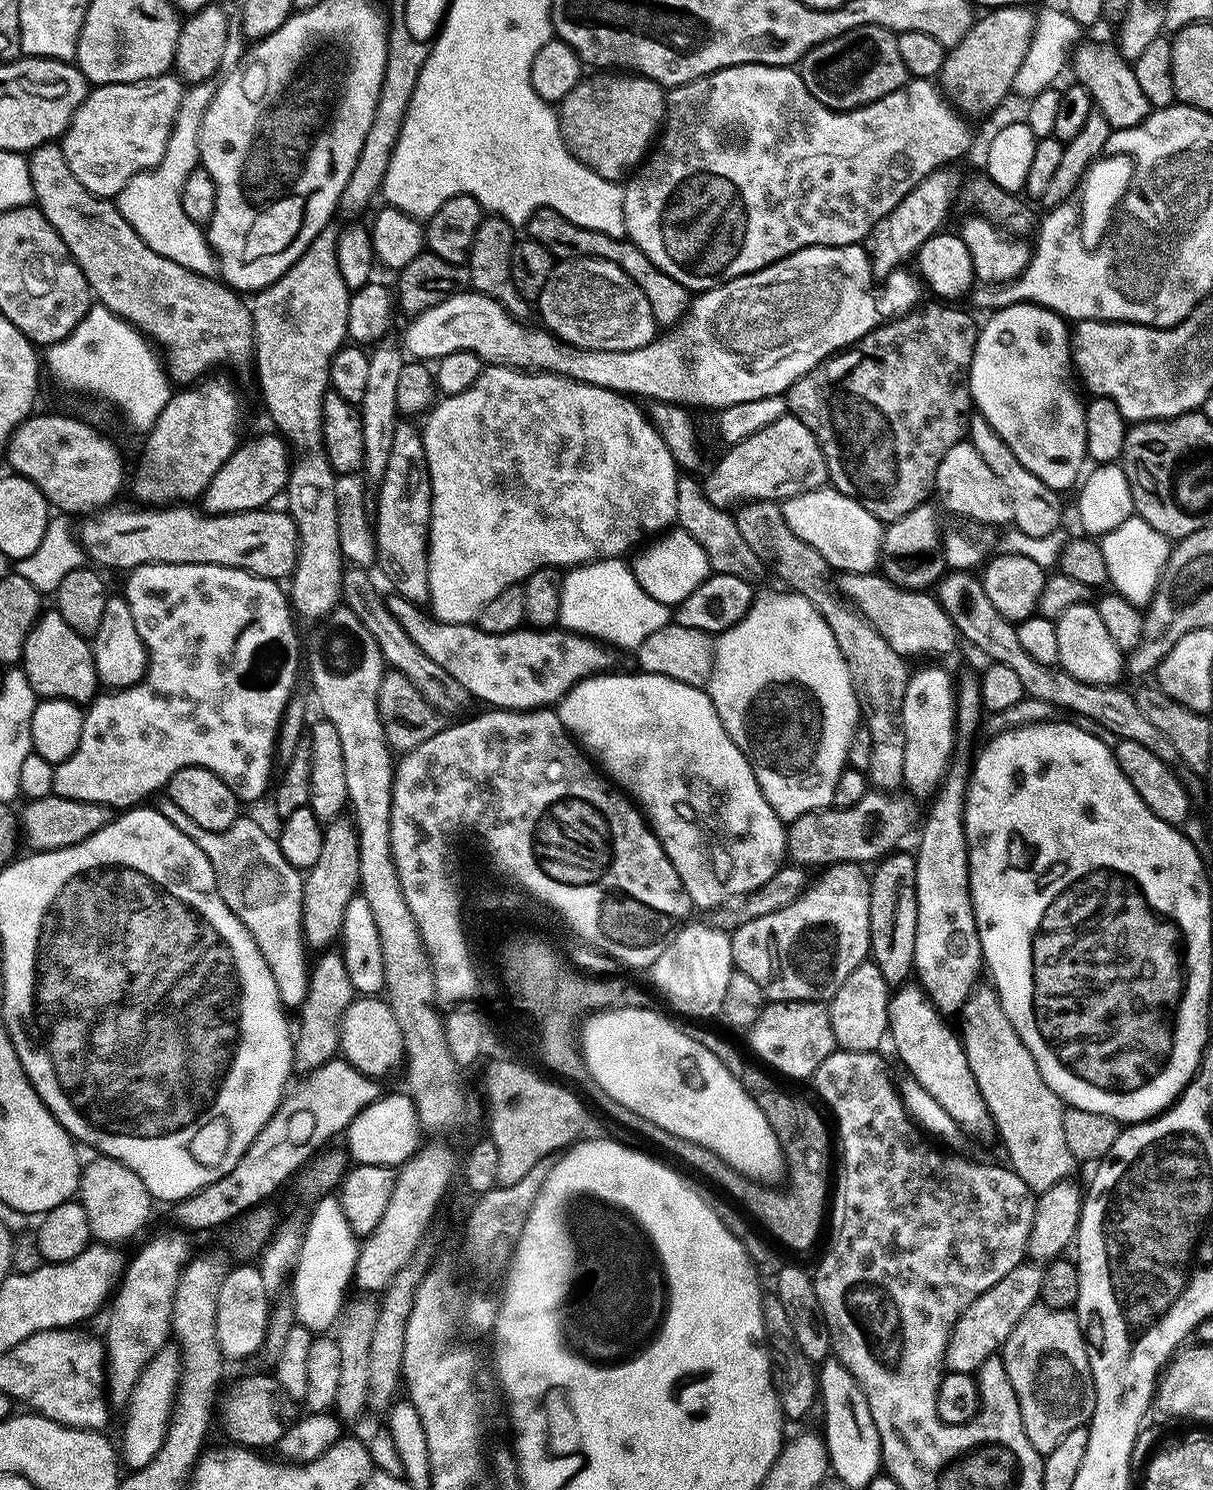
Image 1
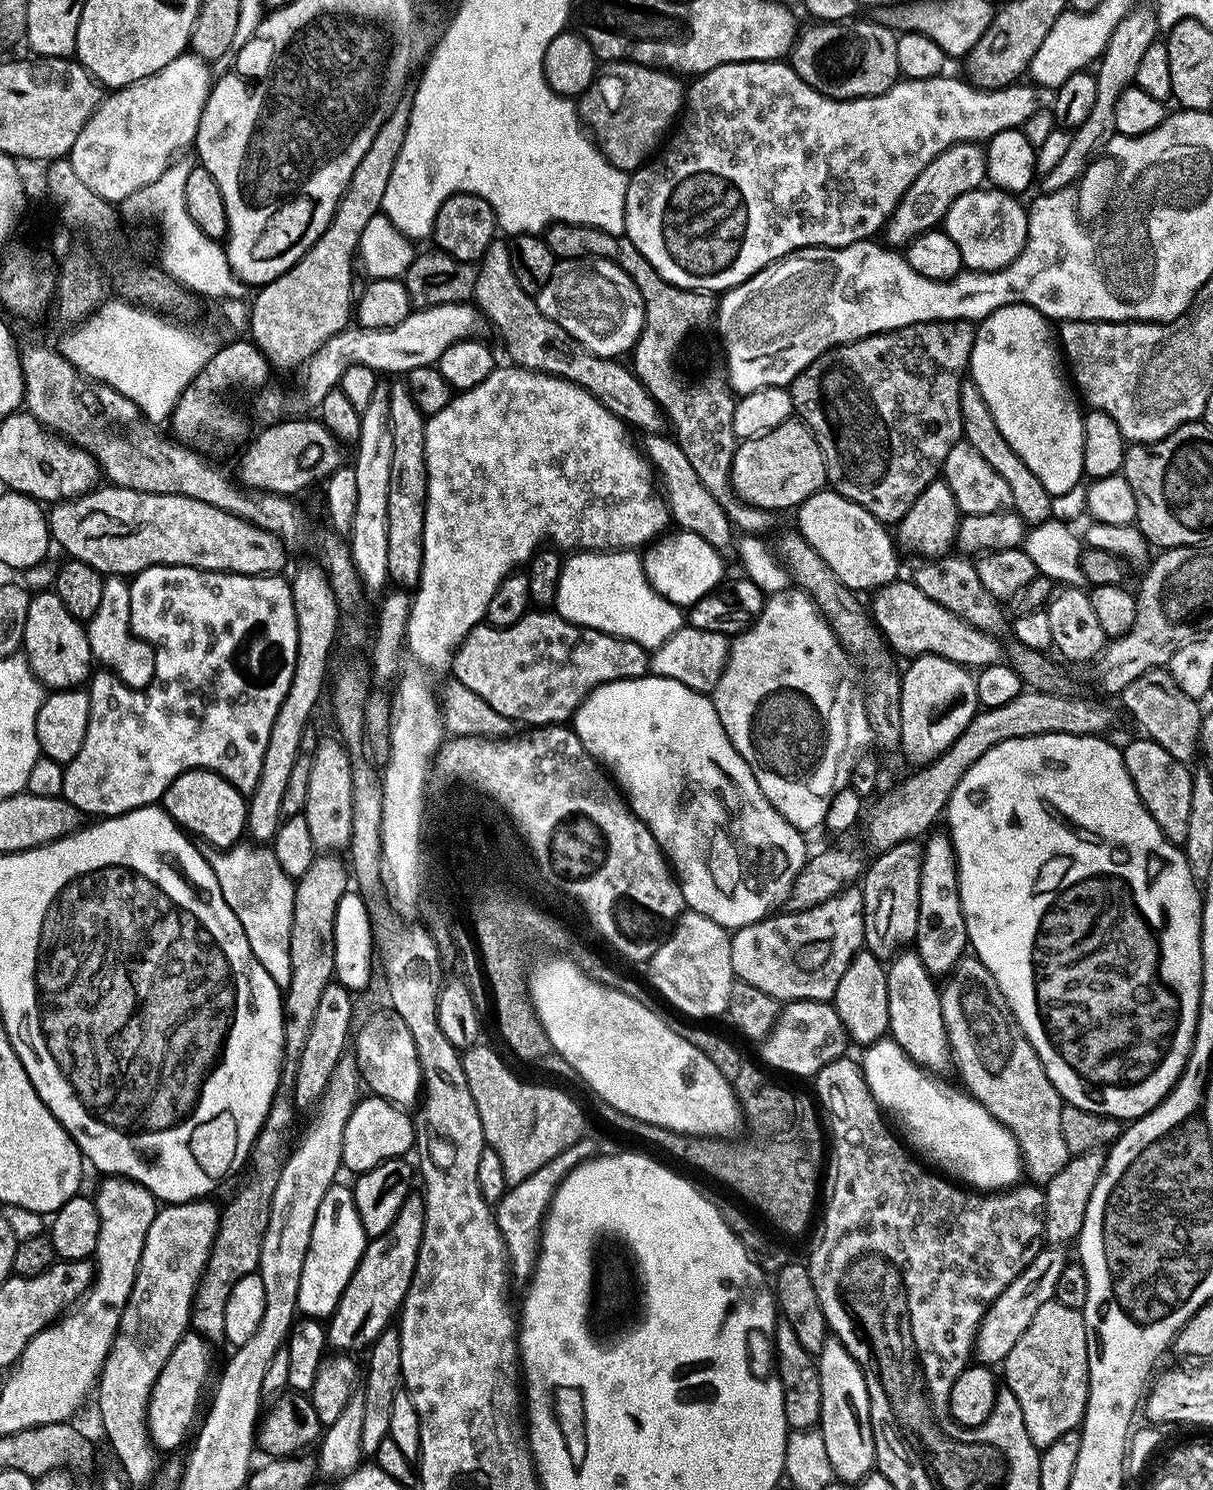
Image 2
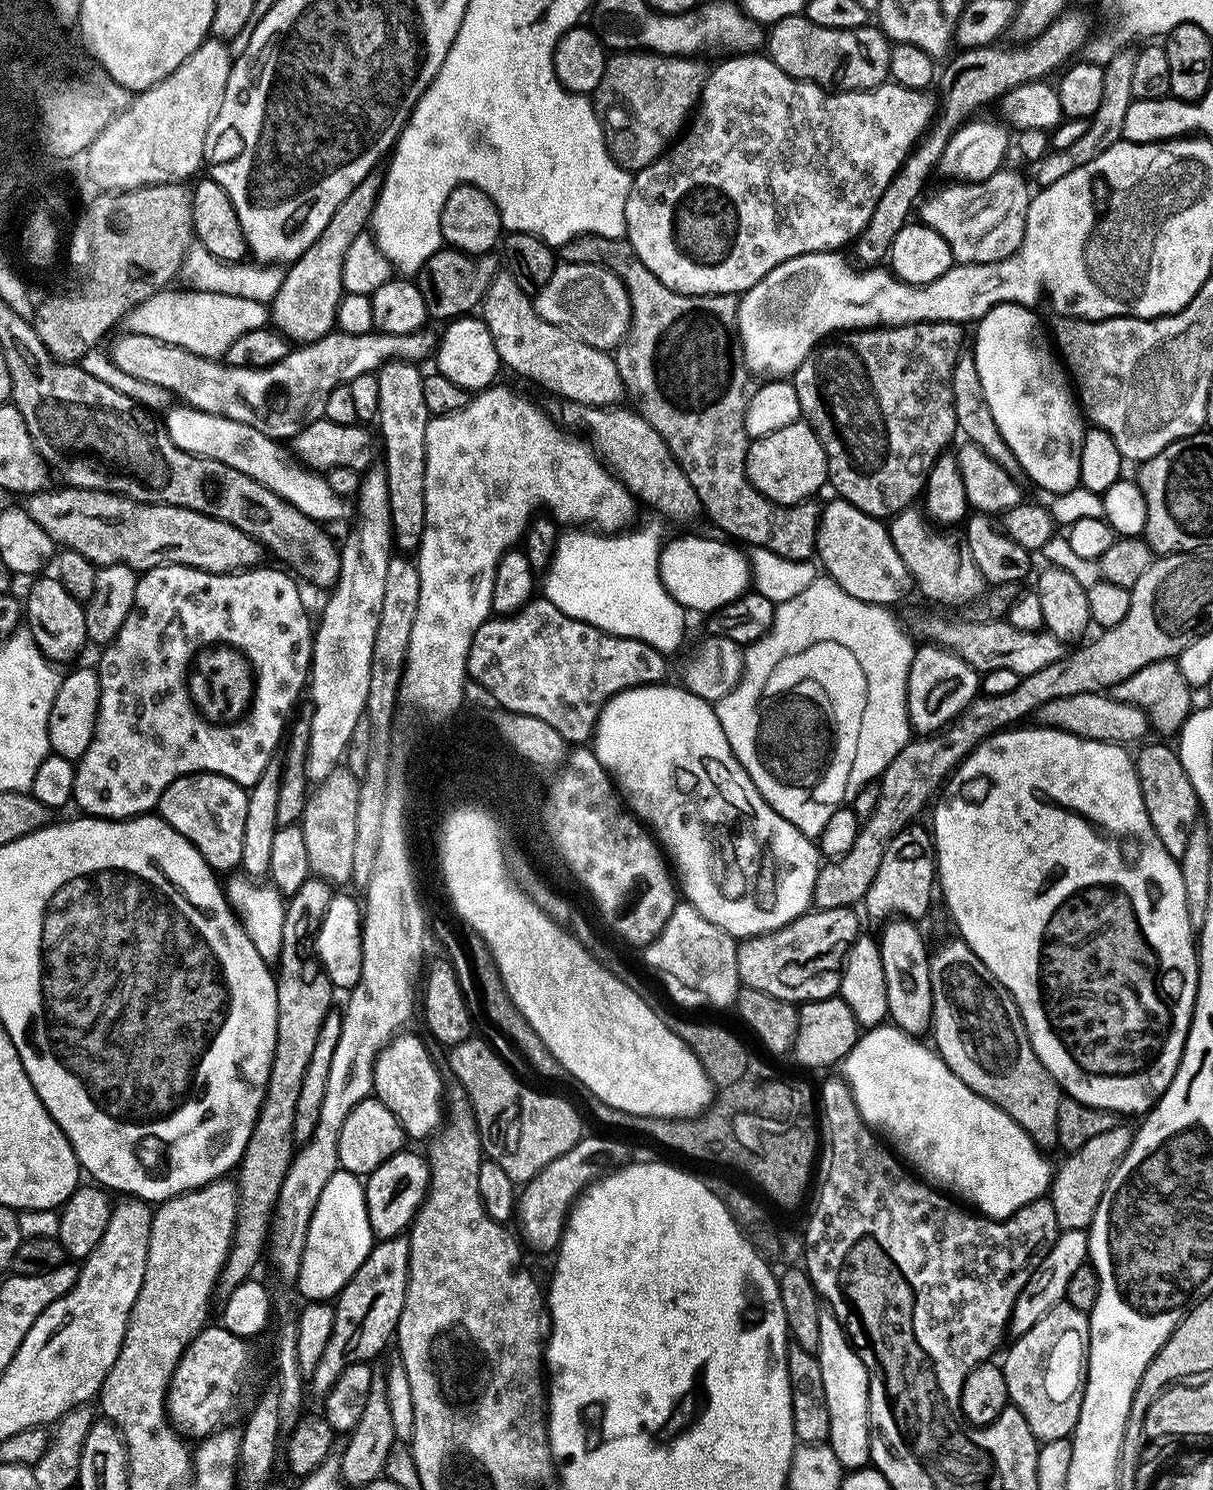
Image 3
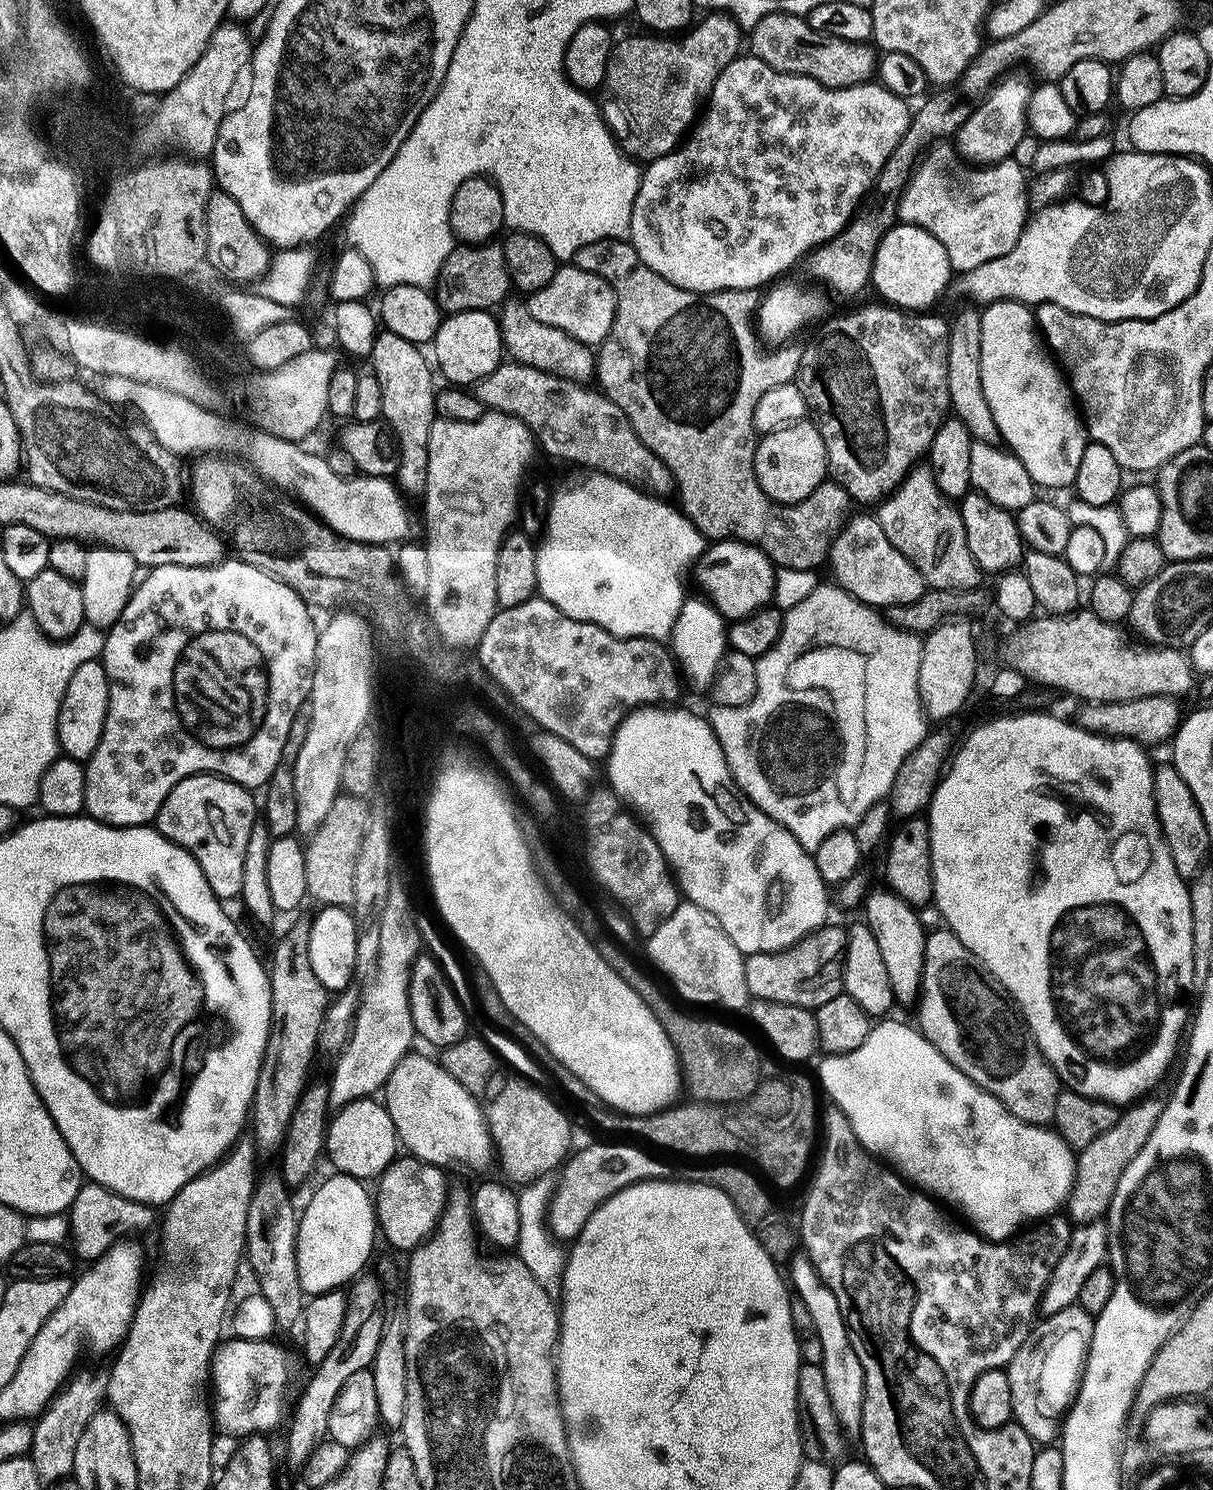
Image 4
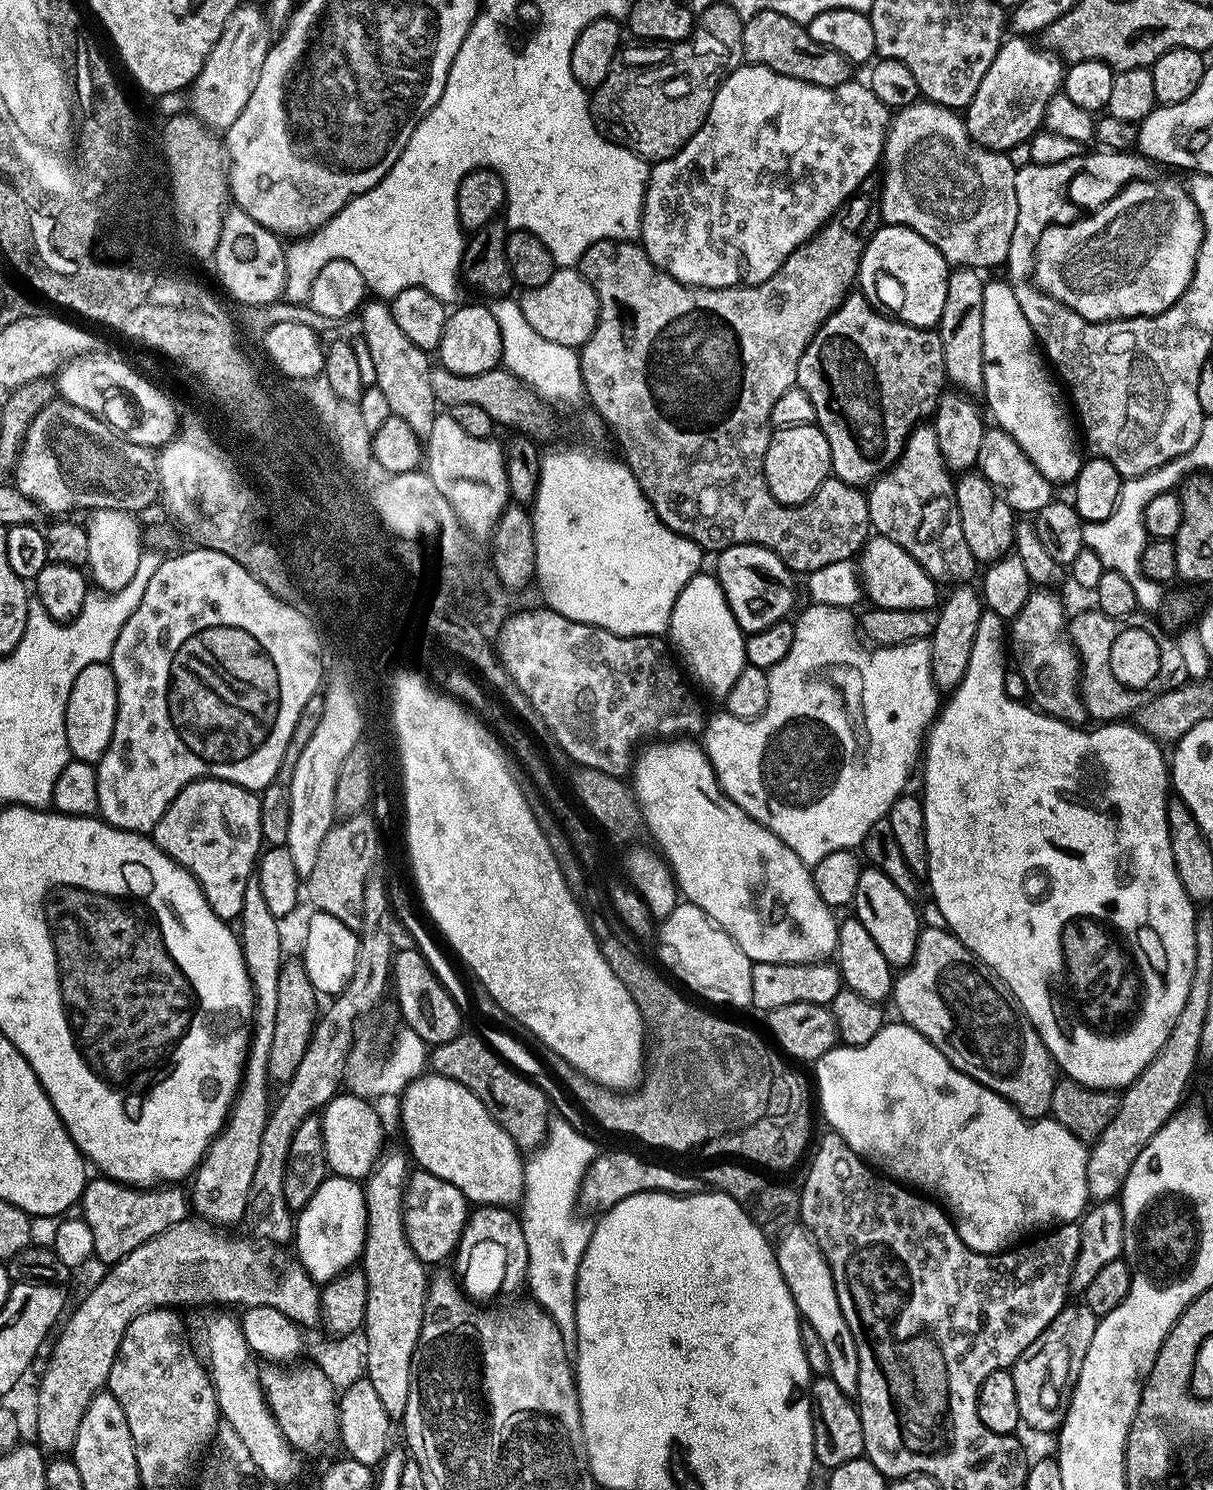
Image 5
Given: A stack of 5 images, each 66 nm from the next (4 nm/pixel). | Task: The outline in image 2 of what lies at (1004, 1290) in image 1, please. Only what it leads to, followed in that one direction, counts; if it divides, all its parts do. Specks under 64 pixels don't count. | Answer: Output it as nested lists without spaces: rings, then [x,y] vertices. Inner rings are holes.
[[[1052,1246],[1040,1253],[1033,1264],[1015,1280],[1006,1291],[992,1303],[987,1314],[982,1317],[982,1323],[974,1336],[974,1348],[976,1344],[976,1356],[981,1365],[1000,1366],[1008,1359],[1010,1350],[1018,1346],[1018,1338],[1030,1330],[1038,1310],[1042,1306],[1053,1303],[1058,1290],[1058,1281],[1062,1278],[1062,1272],[1070,1263],[1067,1251]]]

